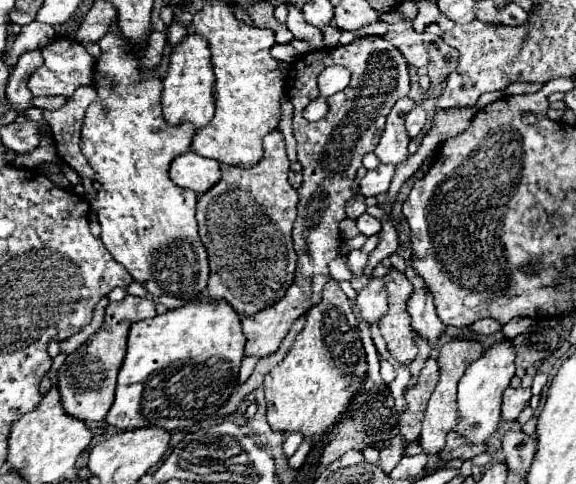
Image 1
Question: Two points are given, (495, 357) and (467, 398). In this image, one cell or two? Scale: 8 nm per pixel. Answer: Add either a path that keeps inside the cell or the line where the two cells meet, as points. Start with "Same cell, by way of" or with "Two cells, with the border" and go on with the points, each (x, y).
Same cell, by way of (480, 374)

